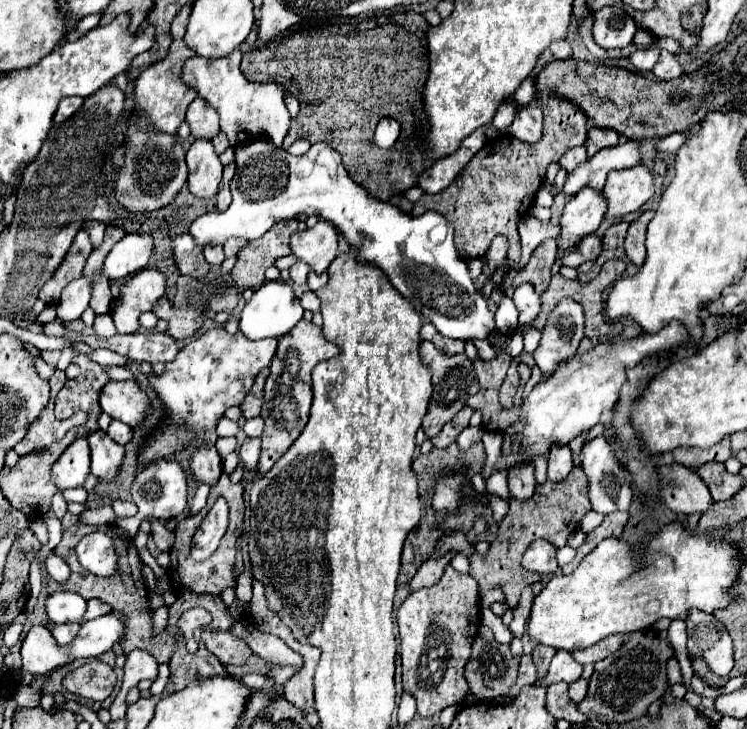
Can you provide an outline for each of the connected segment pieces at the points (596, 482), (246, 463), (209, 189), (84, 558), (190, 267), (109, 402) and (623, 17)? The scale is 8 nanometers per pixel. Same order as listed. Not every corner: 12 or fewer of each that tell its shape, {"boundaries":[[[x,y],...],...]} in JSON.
{"boundaries":[[[607,439],[585,443],[579,459],[593,509],[627,511],[627,471]],[[247,437],[239,459],[247,471],[257,471],[261,439]],[[209,139],[187,151],[189,191],[217,195],[223,165]],[[105,533],[85,535],[77,557],[99,577],[117,573],[117,553]],[[189,233],[173,237],[181,275],[205,277],[209,263]],[[109,381],[99,393],[101,411],[131,427],[147,411],[135,381]],[[621,7],[593,13],[593,39],[603,49],[633,41],[635,21]]]}

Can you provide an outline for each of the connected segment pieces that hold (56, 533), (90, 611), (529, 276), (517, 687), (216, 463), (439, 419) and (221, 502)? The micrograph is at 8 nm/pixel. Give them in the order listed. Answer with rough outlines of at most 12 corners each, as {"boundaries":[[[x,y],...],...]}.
{"boundaries":[[[49,509],[43,521],[49,529],[49,543],[41,549],[39,563],[61,541],[61,523]],[[91,599],[87,619],[97,619],[111,611],[109,605]],[[555,239],[543,241],[517,273],[513,287],[533,283],[541,295],[549,287],[557,253]],[[521,655],[519,677],[509,695],[517,697],[521,687],[537,681],[531,655]],[[213,445],[193,453],[191,469],[201,483],[215,485],[221,457]],[[421,341],[433,371],[433,395],[423,419],[427,439],[479,391],[465,353],[445,355]],[[219,497],[195,531],[191,557],[205,561],[229,525],[229,507]]]}

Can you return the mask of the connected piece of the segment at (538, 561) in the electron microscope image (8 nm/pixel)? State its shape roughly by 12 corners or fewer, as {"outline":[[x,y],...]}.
{"outline":[[533,541],[523,555],[523,567],[535,573],[557,569],[555,547]]}

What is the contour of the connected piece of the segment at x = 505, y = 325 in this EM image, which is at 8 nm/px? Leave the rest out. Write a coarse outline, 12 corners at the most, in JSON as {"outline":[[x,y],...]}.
{"outline":[[503,299],[495,313],[497,329],[511,335],[519,327],[513,299]]}

